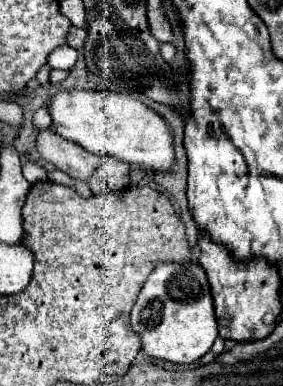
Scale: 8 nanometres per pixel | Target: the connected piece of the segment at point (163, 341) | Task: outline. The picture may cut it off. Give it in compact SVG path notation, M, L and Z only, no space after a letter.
M164 262L144 282L132 308L132 330L142 338L142 350L174 364L192 364L210 352L218 338L212 294L204 268L198 262Z

